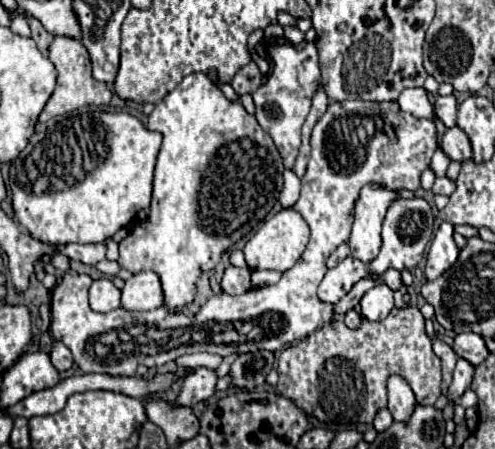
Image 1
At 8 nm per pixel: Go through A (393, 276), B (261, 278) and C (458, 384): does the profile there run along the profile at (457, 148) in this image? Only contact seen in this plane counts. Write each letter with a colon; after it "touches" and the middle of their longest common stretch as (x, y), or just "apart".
A: apart
B: apart
C: apart

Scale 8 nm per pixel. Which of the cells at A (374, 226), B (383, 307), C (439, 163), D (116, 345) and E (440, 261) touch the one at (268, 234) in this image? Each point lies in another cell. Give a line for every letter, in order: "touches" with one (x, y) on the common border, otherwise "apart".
A: apart
B: apart
C: apart
D: touches (308, 238)
E: apart

